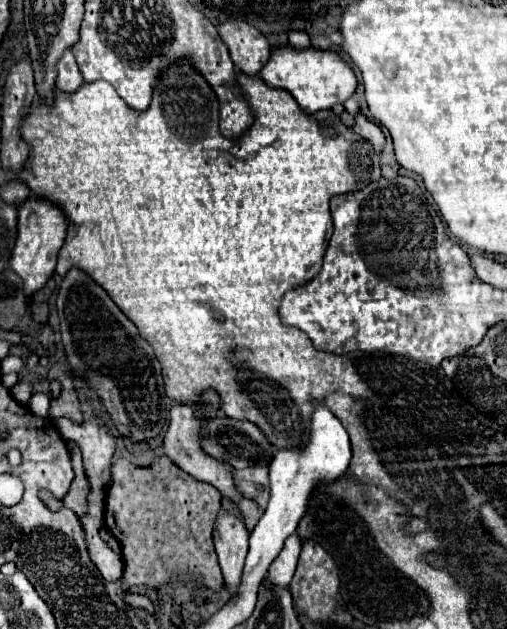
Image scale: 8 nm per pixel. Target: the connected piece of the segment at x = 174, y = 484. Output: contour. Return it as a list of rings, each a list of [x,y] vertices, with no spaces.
[[[167,456],[155,458],[149,466],[135,466],[125,458],[119,458],[111,466],[103,520],[107,530],[121,544],[125,562],[121,580],[127,586],[159,588],[173,578],[191,578],[197,584],[219,592],[223,588],[223,578],[213,548],[219,508],[221,492],[211,484],[195,480]]]

